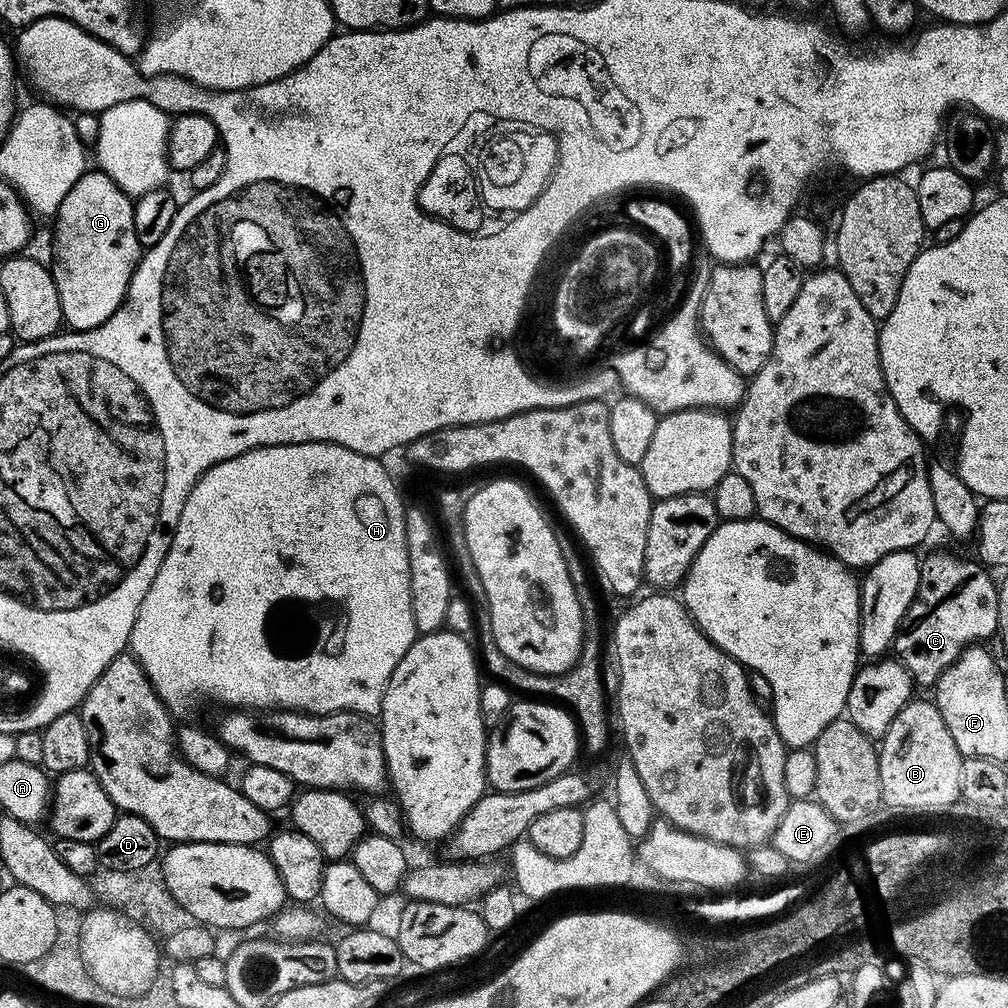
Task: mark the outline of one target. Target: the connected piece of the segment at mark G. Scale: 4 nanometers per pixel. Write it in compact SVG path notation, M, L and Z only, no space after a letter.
M88 170L69 188L65 200L59 206L59 216L60 225L56 228L56 268L51 269L51 274L58 286L64 324L69 329L85 332L107 322L128 295L128 287L142 255L138 234L134 230L134 200L116 185L107 172Z

